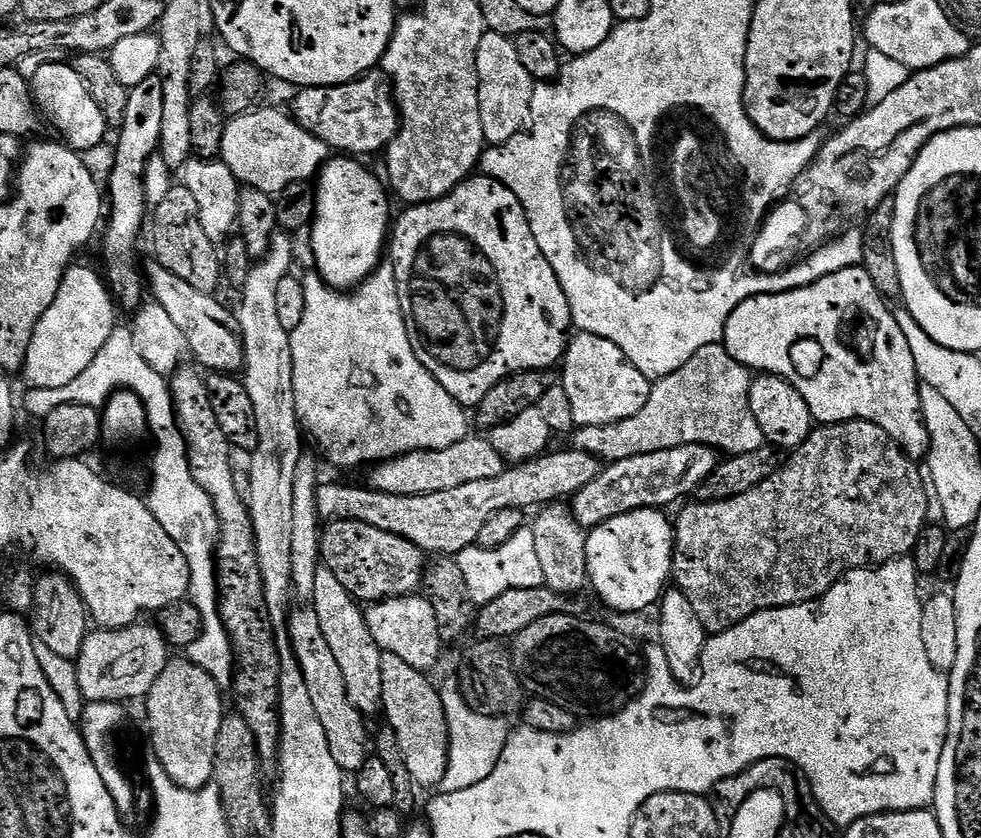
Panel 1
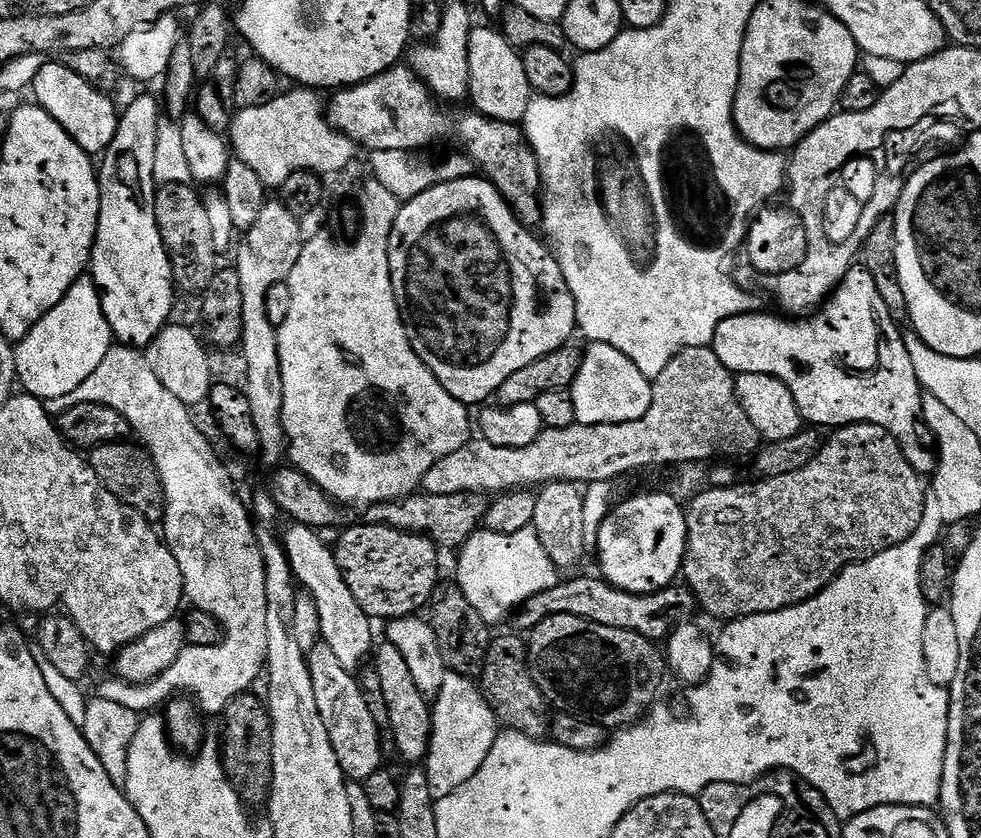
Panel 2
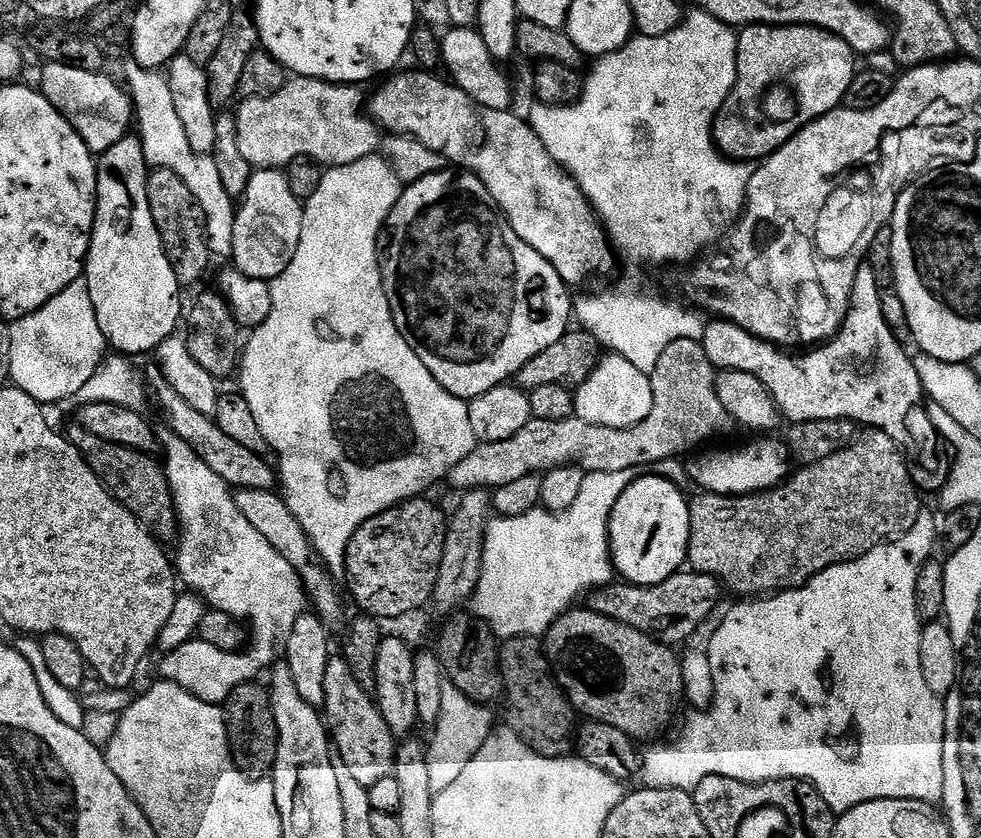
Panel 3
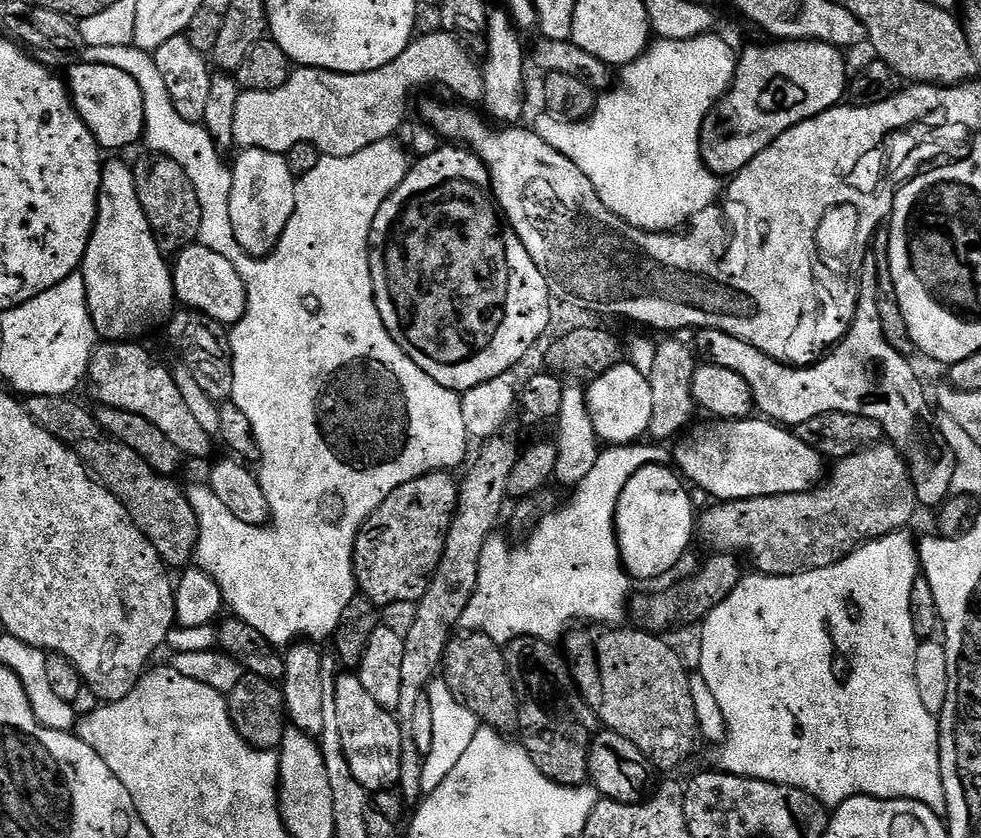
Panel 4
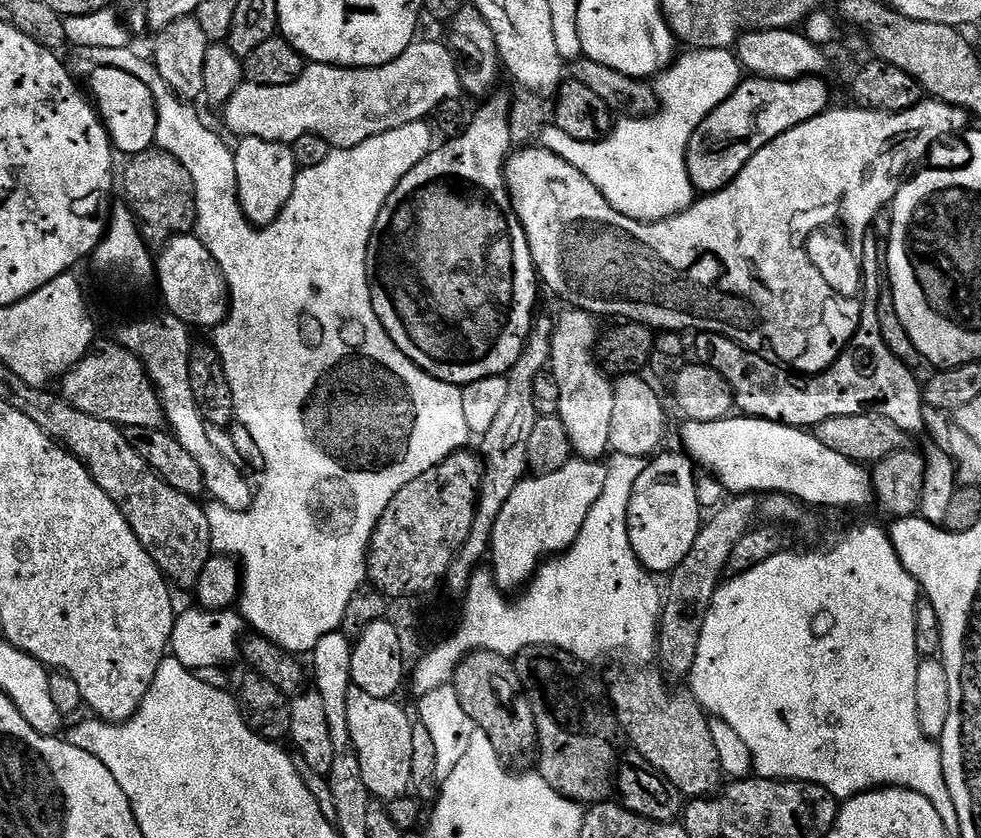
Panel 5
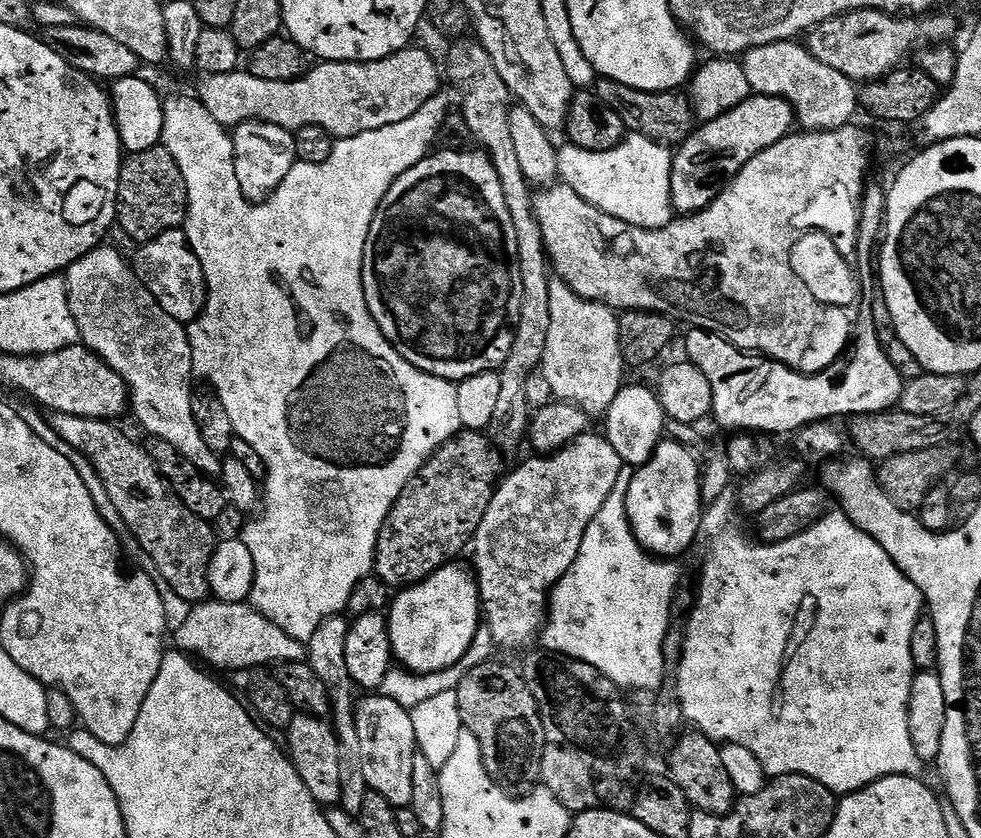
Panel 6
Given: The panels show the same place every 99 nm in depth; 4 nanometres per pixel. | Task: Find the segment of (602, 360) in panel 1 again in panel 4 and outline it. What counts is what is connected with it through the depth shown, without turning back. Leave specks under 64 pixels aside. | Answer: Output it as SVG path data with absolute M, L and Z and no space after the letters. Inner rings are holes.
M631 362L616 364L602 378L587 385L588 409L597 436L608 446L635 444L645 435L654 414L654 398L650 395L650 382Z

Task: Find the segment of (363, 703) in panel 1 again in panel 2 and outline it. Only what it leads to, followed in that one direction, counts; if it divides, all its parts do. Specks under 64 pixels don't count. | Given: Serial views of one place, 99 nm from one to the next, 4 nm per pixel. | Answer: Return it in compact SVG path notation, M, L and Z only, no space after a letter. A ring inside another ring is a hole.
M295 522L287 525L289 528L282 532L284 553L295 574L299 587L314 598L314 606L318 606L318 622L322 622L320 639L330 650L346 670L355 673L373 655L372 644L373 621L358 606L354 594L350 594L350 586L346 586L346 578L342 578L342 570L338 570L336 553L323 540L321 533L315 528L307 528L305 524Z

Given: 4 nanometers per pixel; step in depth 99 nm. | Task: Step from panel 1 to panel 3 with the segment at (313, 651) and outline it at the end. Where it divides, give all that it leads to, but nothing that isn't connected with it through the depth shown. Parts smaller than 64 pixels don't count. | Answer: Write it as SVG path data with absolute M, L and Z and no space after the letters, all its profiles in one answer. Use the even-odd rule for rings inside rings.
M333 658L326 666L326 694L322 709L323 719L334 745L335 755L350 766L350 774L354 774L357 782L368 789L378 782L378 778L391 776L396 766L397 737L393 736L390 726L386 726L386 718L382 718L380 707L371 695L362 690L342 658Z

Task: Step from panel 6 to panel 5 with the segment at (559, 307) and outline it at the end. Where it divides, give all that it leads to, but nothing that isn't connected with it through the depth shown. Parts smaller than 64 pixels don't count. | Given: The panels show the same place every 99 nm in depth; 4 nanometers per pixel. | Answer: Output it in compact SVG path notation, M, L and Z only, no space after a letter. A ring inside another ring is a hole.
M564 311L568 312L562 313L554 324L550 361L552 377L558 382L558 415L562 426L566 426L573 453L582 460L599 461L600 455L609 451L614 384L598 363L597 321L587 312Z

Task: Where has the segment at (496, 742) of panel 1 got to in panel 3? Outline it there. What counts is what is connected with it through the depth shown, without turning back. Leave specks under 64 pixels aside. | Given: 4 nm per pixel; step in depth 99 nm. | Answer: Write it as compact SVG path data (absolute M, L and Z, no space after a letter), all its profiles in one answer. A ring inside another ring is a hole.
M447 680L442 686L441 713L433 732L434 738L427 745L427 765L429 767L430 788L433 795L446 790L462 774L466 764L491 736L494 725L492 716L485 705L466 698L457 687Z

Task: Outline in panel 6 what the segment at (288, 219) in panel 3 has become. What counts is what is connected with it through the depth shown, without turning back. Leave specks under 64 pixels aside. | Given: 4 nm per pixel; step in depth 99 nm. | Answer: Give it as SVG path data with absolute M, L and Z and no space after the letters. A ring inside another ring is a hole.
M247 120L245 124L236 125L231 138L234 146L234 174L242 194L253 202L267 200L298 163L293 133L282 126L266 124L263 120Z

